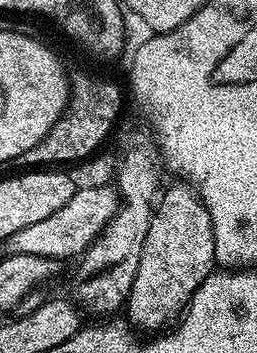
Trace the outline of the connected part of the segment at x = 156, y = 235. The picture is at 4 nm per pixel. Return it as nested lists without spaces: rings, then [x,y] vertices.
[[[173,184],[177,185],[166,188],[156,202],[139,258],[139,271],[135,271],[135,283],[129,292],[127,320],[138,330],[168,330],[184,313],[193,292],[215,269],[217,256],[211,215],[192,185]]]

